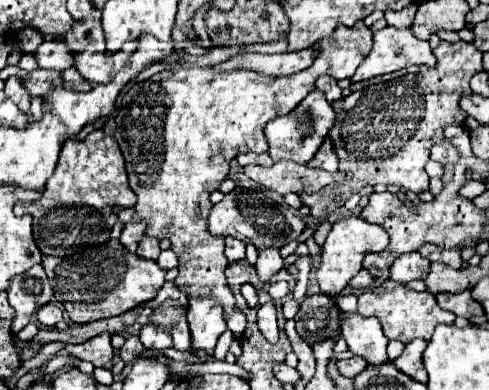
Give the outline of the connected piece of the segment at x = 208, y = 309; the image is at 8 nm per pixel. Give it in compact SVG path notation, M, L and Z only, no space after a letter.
M189 299L187 323L191 331L189 351L193 355L197 351L211 355L219 335L227 329L227 323L223 321L223 309L219 307L217 299Z

